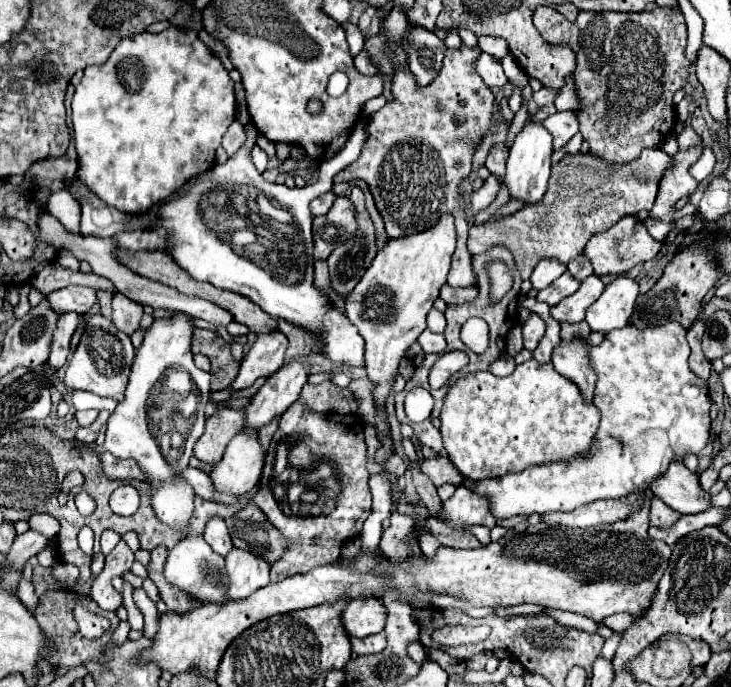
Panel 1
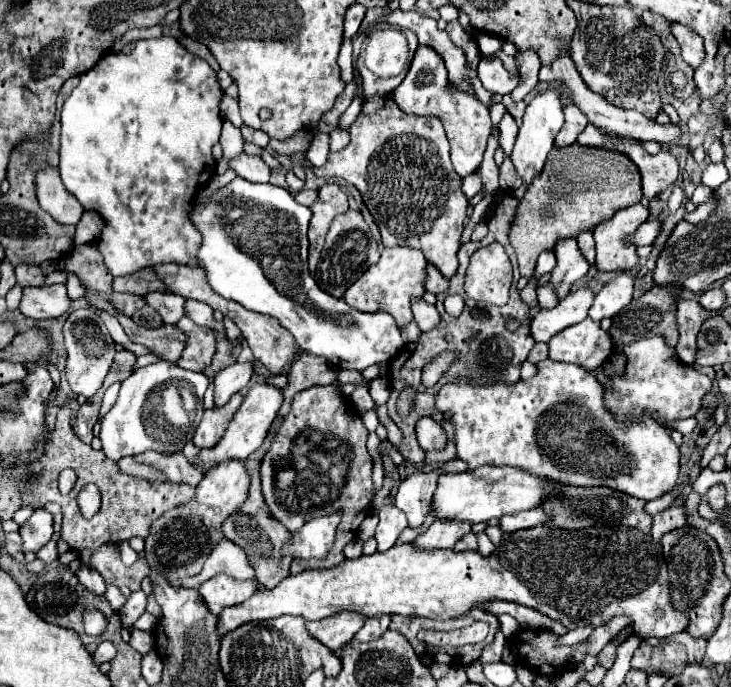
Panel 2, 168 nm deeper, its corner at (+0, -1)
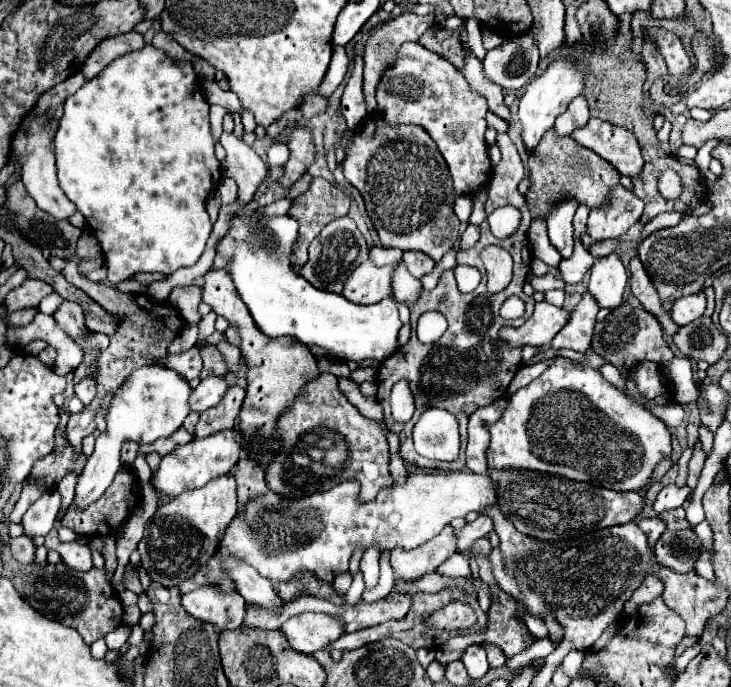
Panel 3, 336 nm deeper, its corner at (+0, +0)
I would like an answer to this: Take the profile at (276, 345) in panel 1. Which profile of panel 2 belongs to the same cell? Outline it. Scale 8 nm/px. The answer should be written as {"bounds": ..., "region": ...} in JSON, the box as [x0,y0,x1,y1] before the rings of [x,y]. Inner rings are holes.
{"bounds":[214,361,254,407],"region":[[[252,361],[234,363],[234,365],[230,365],[230,369],[222,369],[222,373],[218,373],[214,377],[214,403],[218,407],[226,405],[234,393],[238,393],[240,389],[244,389],[250,383],[252,373],[254,373]]]}

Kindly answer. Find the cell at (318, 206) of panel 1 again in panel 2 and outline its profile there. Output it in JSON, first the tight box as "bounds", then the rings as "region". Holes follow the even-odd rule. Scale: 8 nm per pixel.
{"bounds":[295,189,318,207],"region":[[[303,189],[296,194],[295,199],[298,203],[311,207],[318,199],[318,191]]]}

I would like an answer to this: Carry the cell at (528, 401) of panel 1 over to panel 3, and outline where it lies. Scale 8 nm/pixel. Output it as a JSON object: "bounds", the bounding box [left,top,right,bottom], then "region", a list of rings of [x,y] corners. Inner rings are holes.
{"bounds":[488,356,672,492],"region":[[[562,356],[508,400],[504,414],[490,426],[490,436],[488,468],[550,472],[618,492],[638,492],[656,464],[672,452],[662,420],[632,402],[598,370]]]}

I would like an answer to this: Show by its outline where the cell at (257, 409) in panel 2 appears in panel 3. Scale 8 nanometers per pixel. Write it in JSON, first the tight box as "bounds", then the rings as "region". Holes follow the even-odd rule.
{"bounds":[150,430,242,498],"region":[[[224,430],[208,438],[194,438],[186,446],[178,446],[174,452],[162,458],[158,470],[152,474],[150,484],[156,492],[158,498],[176,498],[186,490],[202,488],[210,480],[224,476],[230,472],[230,468],[238,462],[240,452],[242,452],[242,436],[234,430]]]}

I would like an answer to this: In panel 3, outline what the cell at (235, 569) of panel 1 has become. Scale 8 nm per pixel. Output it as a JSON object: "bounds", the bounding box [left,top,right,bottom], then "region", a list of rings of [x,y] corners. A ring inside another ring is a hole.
{"bounds":[182,586,244,632],"region":[[[202,586],[182,596],[182,608],[196,620],[214,624],[218,632],[242,626],[244,598],[238,592],[222,594],[214,586]]]}

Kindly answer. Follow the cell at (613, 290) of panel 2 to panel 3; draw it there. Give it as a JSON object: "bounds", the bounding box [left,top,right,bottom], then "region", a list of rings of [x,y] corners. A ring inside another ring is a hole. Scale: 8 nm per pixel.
{"bounds":[588,252,628,298],"region":[[[612,252],[592,264],[588,290],[594,298],[598,298],[598,290],[600,290],[600,294],[604,294],[608,290],[608,296],[620,294],[620,298],[622,298],[626,284],[628,284],[628,272],[616,252]]]}

